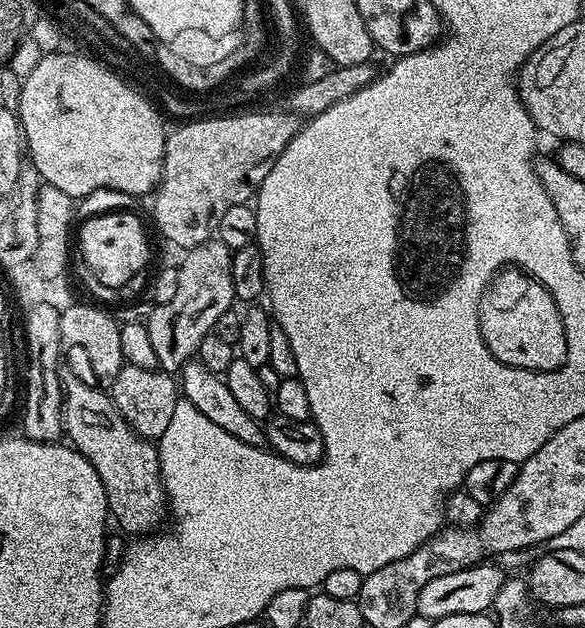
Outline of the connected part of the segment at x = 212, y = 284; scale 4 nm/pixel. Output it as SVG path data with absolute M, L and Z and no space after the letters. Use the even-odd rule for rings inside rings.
M220 241L201 243L184 252L185 260L177 267L179 289L171 301L156 304L147 318L151 345L155 348L160 370L180 372L183 364L197 355L197 347L216 328L219 317L227 313L237 299L235 291L235 255Z

